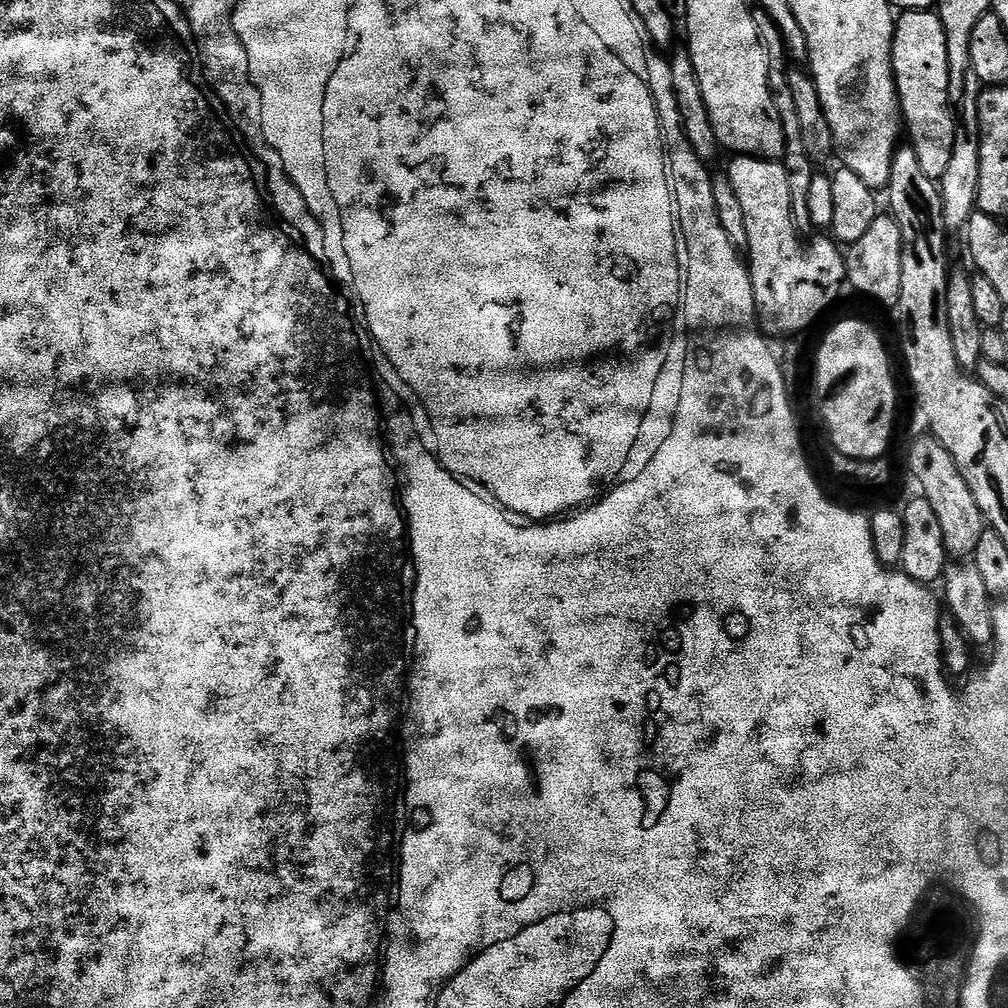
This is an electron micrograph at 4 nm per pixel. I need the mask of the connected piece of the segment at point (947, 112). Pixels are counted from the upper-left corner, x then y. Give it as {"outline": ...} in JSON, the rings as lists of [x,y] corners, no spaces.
{"outline":[[[908,10],[897,19],[896,33],[892,39],[892,75],[896,77],[896,94],[900,97],[902,120],[906,125],[907,135],[908,132],[912,135],[910,147],[916,151],[916,157],[925,174],[931,180],[939,181],[946,166],[950,166],[950,154],[954,150],[958,121],[952,105],[948,103],[948,87],[950,86],[948,47],[944,27],[935,11]]]}

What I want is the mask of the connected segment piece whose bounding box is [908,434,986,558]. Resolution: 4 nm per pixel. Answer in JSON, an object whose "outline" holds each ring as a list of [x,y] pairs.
{"outline":[[[925,434],[913,442],[908,452],[908,466],[922,490],[923,499],[930,502],[934,515],[938,518],[949,557],[971,557],[978,546],[978,538],[986,530],[986,521],[949,452],[935,436]]]}

